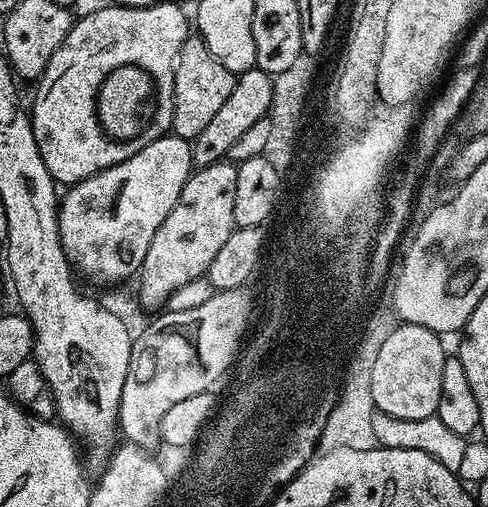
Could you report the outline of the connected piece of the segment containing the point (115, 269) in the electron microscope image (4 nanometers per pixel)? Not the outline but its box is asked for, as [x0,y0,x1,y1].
[59,135,193,287]

